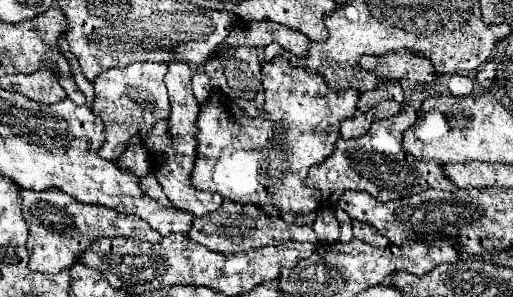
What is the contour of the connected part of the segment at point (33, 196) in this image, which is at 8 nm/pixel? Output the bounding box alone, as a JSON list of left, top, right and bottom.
[22,189,162,273]

